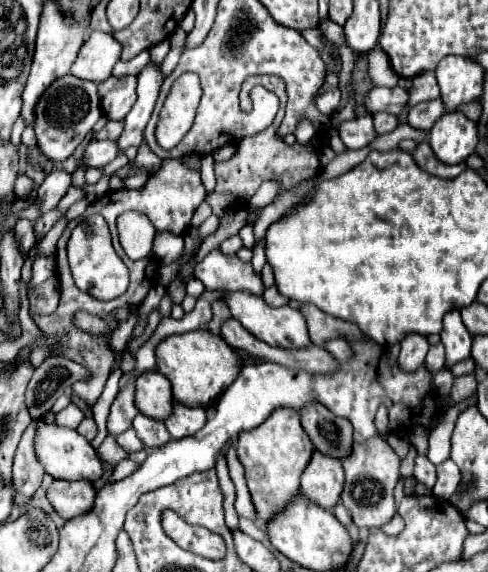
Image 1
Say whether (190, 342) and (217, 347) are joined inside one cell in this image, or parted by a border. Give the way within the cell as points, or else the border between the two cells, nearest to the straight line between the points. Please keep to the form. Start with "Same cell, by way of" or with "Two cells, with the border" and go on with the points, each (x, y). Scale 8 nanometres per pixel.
Same cell, by way of (198, 340)

